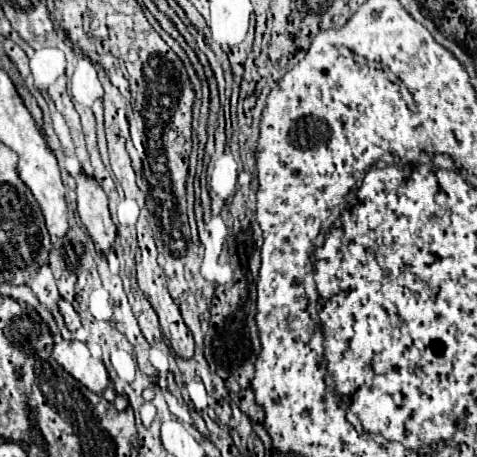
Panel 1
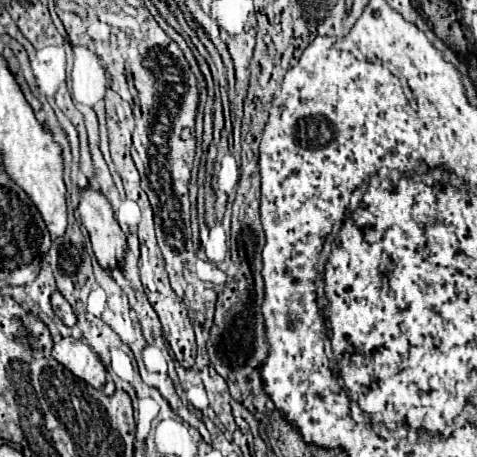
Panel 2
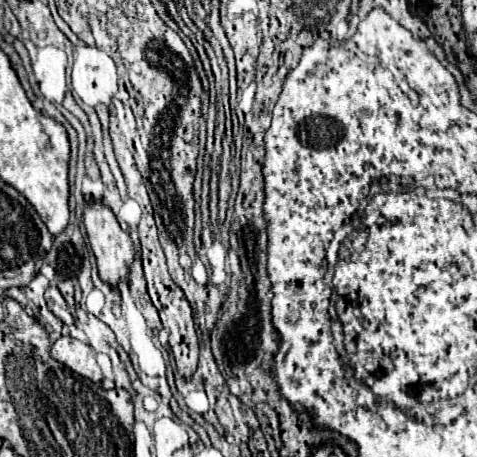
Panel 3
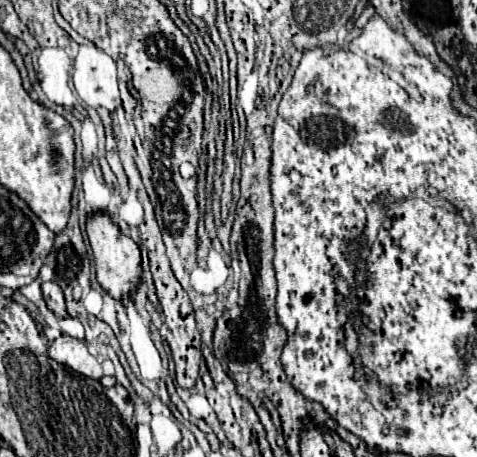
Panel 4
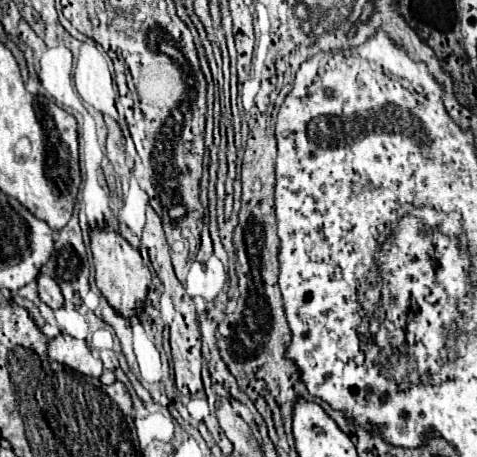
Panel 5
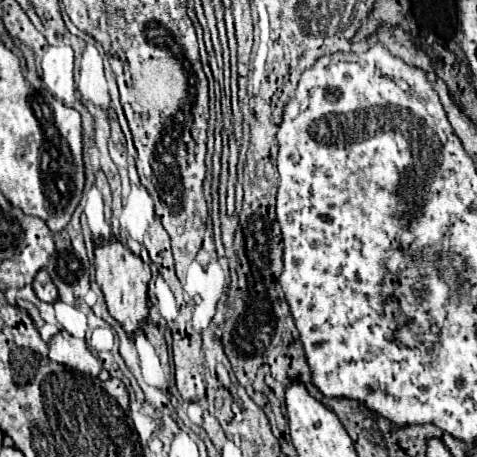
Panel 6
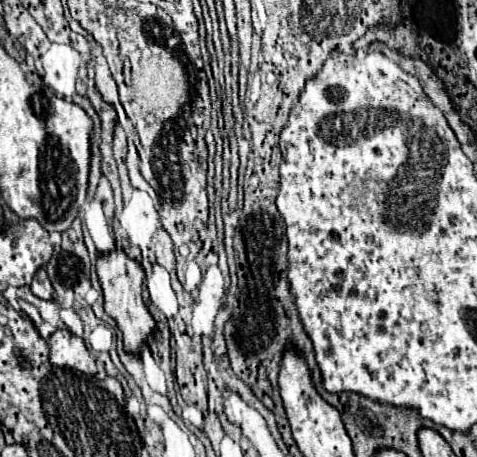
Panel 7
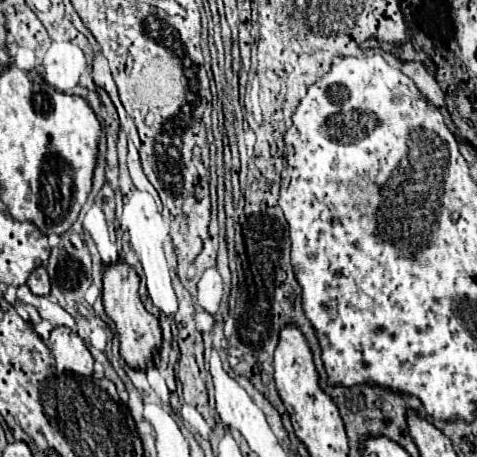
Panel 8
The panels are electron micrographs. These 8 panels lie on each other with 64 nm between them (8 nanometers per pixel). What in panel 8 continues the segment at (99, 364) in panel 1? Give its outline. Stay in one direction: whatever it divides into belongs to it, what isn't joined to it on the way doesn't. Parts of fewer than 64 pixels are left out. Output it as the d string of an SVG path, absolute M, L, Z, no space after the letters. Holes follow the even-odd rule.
M56 326L50 332L50 340L48 340L48 348L56 360L56 368L58 370L68 370L68 372L76 372L82 376L90 376L92 374L92 366L94 366L94 358L88 352L84 340L72 332L66 326Z

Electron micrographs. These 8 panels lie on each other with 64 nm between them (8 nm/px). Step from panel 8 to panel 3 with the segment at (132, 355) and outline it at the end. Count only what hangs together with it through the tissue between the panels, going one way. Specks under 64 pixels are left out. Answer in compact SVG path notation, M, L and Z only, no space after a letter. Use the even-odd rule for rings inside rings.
M88 202L84 208L84 228L86 228L88 240L90 240L92 252L96 256L100 280L110 284L112 288L116 288L118 282L128 280L128 270L130 270L130 264L134 262L136 252L134 252L134 244L132 244L130 236L120 228L112 210L108 206L104 206L102 202Z

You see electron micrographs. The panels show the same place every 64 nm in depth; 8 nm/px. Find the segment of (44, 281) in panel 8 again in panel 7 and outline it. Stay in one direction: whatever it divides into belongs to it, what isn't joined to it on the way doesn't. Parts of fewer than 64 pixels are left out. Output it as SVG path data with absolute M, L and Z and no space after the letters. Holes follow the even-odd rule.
M40 268L40 272L36 272L30 288L32 288L32 294L34 294L34 296L38 296L38 298L42 298L42 300L52 300L54 290L52 290L52 284L50 284L48 274L46 274L44 268Z

